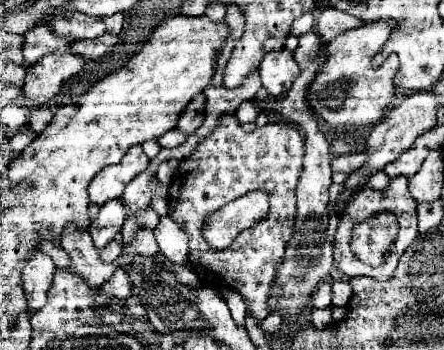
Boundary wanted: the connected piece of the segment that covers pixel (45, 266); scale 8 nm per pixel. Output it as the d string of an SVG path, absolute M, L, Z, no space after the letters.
M33 252L33 258L27 260L23 268L23 290L29 302L29 312L37 312L37 308L45 304L45 292L49 292L49 284L53 284L53 272L55 264L45 252Z

